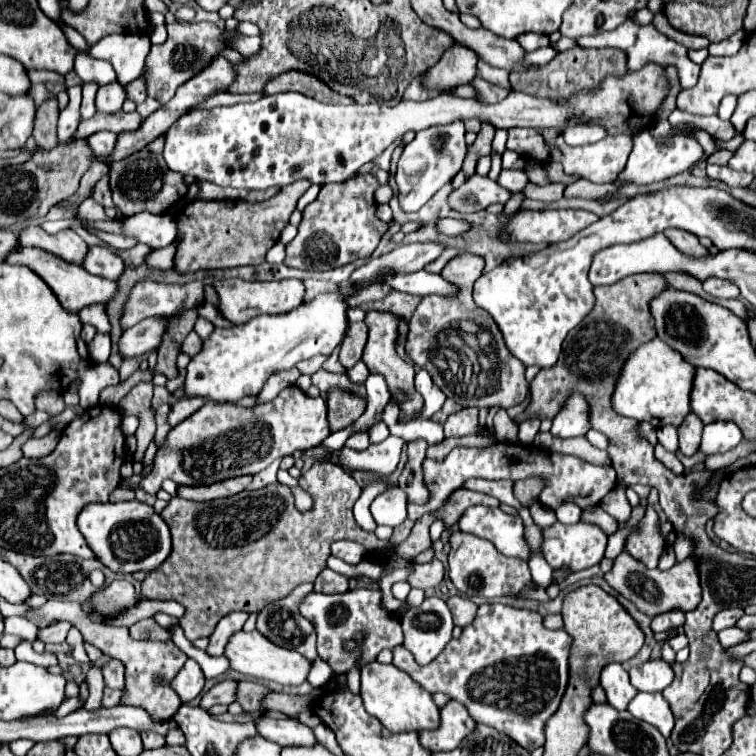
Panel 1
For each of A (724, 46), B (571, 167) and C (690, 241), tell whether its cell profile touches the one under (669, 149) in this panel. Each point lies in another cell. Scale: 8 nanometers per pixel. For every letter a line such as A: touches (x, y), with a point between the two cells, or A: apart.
A: apart
B: touches (626, 160)
C: apart

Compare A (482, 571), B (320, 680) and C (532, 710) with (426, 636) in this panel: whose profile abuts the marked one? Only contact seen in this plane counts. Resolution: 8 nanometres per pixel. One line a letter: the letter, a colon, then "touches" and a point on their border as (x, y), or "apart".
A: apart
B: apart
C: touches (428, 662)

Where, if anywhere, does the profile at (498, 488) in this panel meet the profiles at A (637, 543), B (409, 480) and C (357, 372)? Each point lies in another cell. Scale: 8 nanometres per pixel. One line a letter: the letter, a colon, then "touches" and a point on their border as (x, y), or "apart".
A: apart
B: apart
C: apart

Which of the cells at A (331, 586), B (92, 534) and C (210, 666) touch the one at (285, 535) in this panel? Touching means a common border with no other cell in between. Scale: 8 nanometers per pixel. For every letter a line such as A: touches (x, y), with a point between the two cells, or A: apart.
A: touches (319, 574)
B: touches (171, 543)
C: touches (184, 634)

